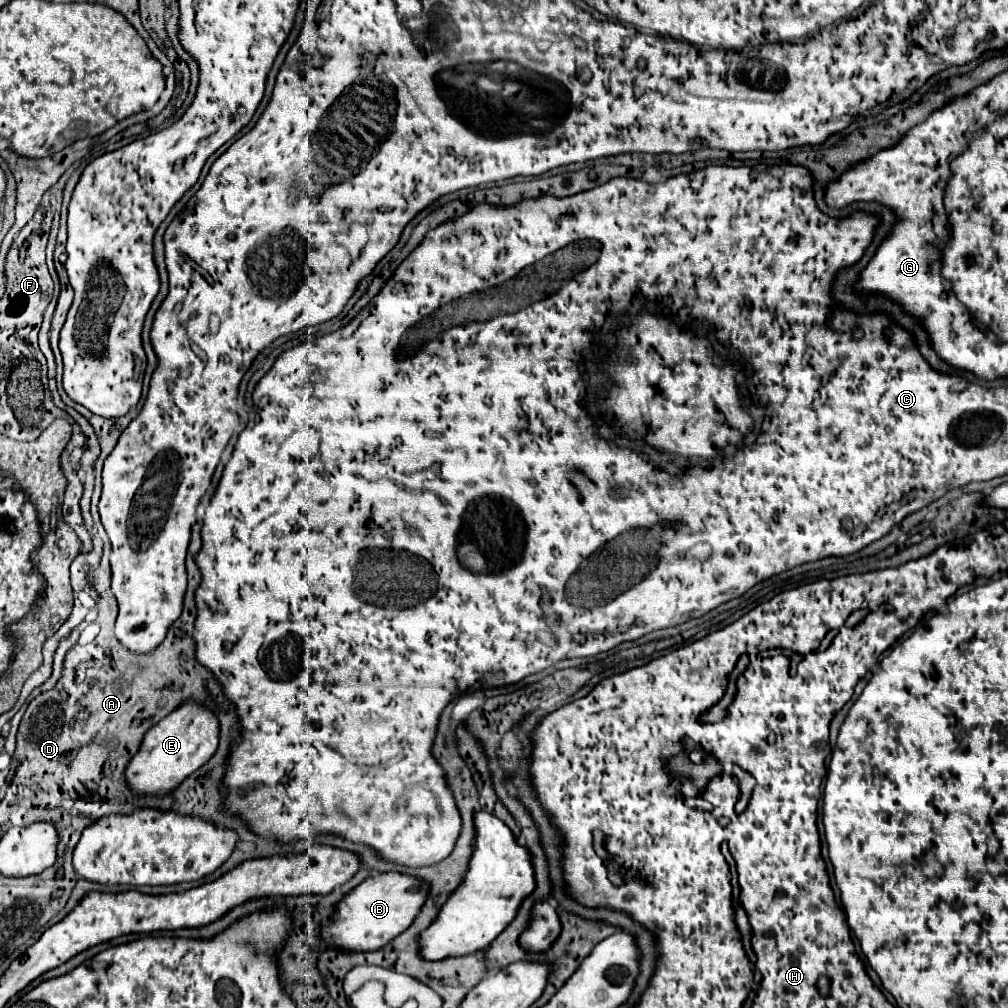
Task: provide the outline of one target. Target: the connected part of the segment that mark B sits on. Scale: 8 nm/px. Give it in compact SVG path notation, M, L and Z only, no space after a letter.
M387 871L367 877L339 903L339 913L331 925L323 923L321 939L327 945L335 945L347 951L373 951L387 945L399 933L403 933L429 897L429 885L409 873Z

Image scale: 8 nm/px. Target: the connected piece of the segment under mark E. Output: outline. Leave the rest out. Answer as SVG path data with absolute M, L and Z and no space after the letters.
M195 699L183 701L175 711L145 733L139 753L127 767L127 781L139 793L163 795L177 787L187 775L205 765L219 745L219 719Z

